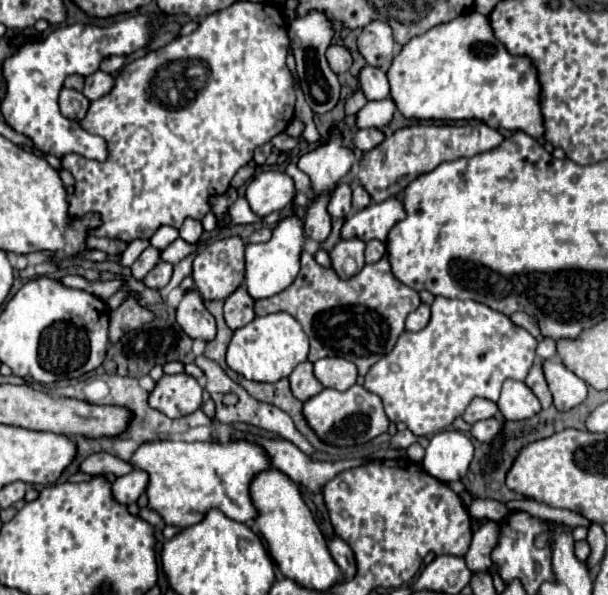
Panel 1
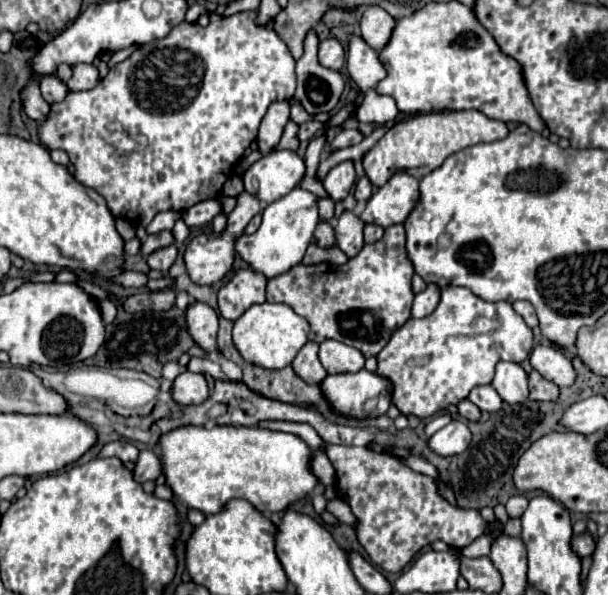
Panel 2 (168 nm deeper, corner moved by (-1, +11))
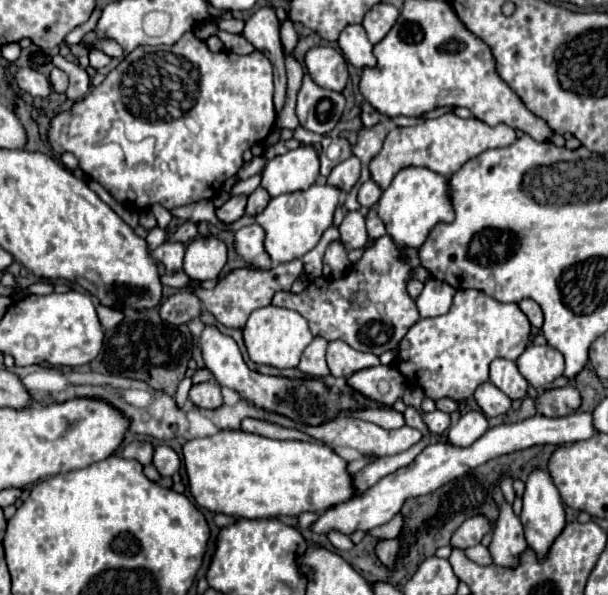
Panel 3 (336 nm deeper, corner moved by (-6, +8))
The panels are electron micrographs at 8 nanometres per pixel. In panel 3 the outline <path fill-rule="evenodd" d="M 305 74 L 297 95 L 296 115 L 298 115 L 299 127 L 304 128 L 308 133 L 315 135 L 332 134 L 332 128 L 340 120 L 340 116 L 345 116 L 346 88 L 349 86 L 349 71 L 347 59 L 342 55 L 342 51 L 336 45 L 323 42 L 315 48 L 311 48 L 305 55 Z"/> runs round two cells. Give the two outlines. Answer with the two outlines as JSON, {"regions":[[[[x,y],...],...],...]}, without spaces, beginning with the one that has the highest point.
{"regions":[[[[323,42],[311,48],[305,55],[305,73],[313,76],[314,82],[323,88],[336,92],[346,92],[349,86],[347,59],[336,45]]],[[[305,73],[302,79],[302,83],[297,95],[296,115],[298,115],[299,127],[304,128],[308,133],[315,135],[329,135],[332,134],[332,128],[336,126],[336,122],[340,120],[340,116],[345,116],[347,106],[346,104],[346,92],[336,92],[329,90],[329,88],[323,88],[321,85],[314,82],[313,76]]]]}

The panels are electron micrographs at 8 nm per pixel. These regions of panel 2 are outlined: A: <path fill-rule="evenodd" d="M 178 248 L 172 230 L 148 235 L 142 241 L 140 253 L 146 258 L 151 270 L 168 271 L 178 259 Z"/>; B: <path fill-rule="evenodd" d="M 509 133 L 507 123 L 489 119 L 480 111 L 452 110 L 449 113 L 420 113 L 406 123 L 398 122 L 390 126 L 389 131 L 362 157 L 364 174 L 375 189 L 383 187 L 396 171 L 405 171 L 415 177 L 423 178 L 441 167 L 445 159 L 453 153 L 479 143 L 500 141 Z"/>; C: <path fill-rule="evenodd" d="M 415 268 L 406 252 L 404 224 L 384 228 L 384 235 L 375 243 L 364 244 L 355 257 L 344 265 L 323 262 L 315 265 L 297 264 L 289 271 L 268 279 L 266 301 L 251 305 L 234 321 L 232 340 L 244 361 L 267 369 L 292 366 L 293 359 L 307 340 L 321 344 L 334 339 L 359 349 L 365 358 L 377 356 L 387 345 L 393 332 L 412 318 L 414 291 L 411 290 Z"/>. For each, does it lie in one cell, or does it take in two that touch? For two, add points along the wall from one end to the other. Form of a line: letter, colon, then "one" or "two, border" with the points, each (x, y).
A: two, border (176, 244), (173, 243), (157, 248), (145, 257)
B: one
C: two, border (266, 301), (283, 302), (302, 316), (309, 325), (308, 339)

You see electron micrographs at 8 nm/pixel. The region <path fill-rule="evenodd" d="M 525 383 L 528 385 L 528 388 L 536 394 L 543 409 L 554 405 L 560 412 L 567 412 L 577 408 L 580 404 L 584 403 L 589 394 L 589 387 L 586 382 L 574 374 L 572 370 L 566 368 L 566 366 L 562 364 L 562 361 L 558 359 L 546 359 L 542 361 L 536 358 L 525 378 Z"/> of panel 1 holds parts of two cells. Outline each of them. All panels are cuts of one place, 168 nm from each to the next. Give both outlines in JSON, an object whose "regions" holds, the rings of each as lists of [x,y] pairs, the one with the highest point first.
{"regions":[[[[535,359],[533,366],[531,366],[530,371],[525,378],[525,383],[528,385],[528,388],[536,394],[543,409],[547,409],[550,405],[553,405],[552,393],[546,382],[543,361],[541,359]]],[[[558,359],[543,361],[546,382],[552,393],[553,405],[560,412],[567,412],[583,404],[588,397],[589,387],[572,370]]]]}

